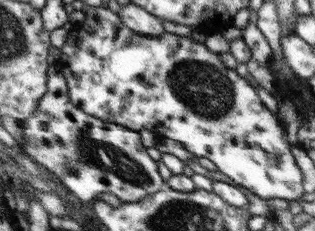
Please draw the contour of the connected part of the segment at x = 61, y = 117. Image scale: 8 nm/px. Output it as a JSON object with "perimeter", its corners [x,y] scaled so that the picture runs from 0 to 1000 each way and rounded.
{"perimeter":[[[159,281],[149,394],[108,498],[57,532],[79,580],[73,619],[54,606],[63,645],[168,745],[270,883],[321,831],[352,831],[390,879],[435,874],[527,810],[502,701],[467,662],[441,567],[314,519],[241,463],[222,437],[210,338],[175,281]]]}

